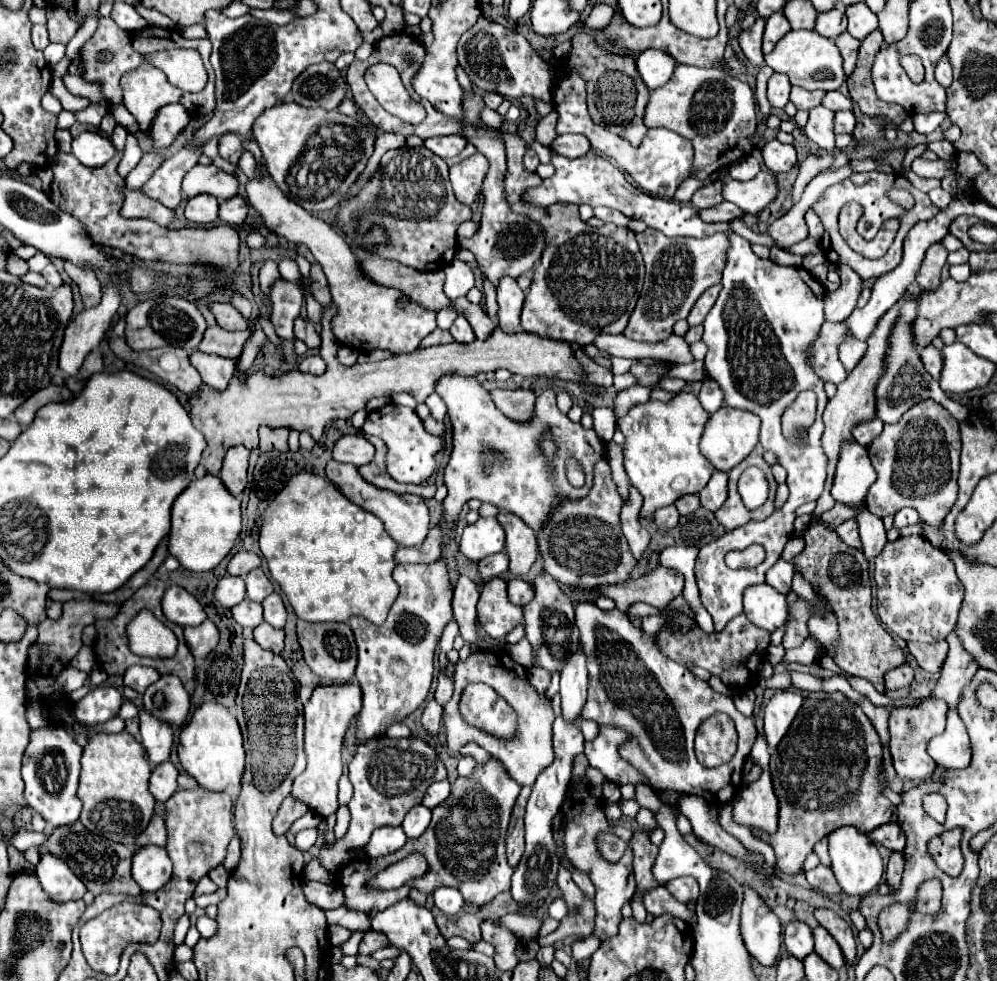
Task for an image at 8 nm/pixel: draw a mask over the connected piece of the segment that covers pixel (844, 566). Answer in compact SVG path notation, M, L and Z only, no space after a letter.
M809 525L805 531L805 549L793 559L795 569L801 571L803 579L819 589L839 623L839 637L835 641L833 661L843 671L863 677L873 683L873 687L883 693L883 677L887 671L905 663L905 653L893 641L893 637L881 627L871 611L871 583L869 583L869 563L859 549L845 545L835 533L821 525Z

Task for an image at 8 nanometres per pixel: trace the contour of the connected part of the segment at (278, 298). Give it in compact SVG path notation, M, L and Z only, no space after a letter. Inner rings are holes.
M277 279L271 285L269 299L273 305L271 311L271 323L275 327L275 333L283 341L291 341L293 337L293 319L299 315L301 303L303 303L303 293L297 283L291 283L287 279Z

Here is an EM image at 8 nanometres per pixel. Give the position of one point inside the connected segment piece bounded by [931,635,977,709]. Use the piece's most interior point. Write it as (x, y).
(959, 668)

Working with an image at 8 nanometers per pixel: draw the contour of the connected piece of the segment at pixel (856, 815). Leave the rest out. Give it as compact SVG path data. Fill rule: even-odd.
M809 693L809 697L803 703L803 709L799 711L785 737L787 739L783 739L779 747L773 751L769 763L771 781L779 797L779 829L777 833L767 837L759 835L773 847L779 871L789 875L801 871L801 865L805 857L813 851L813 845L843 825L855 825L857 829L869 833L879 825L893 823L899 819L895 817L897 807L883 795L883 783L879 781L883 757L879 735L869 717L843 693Z

